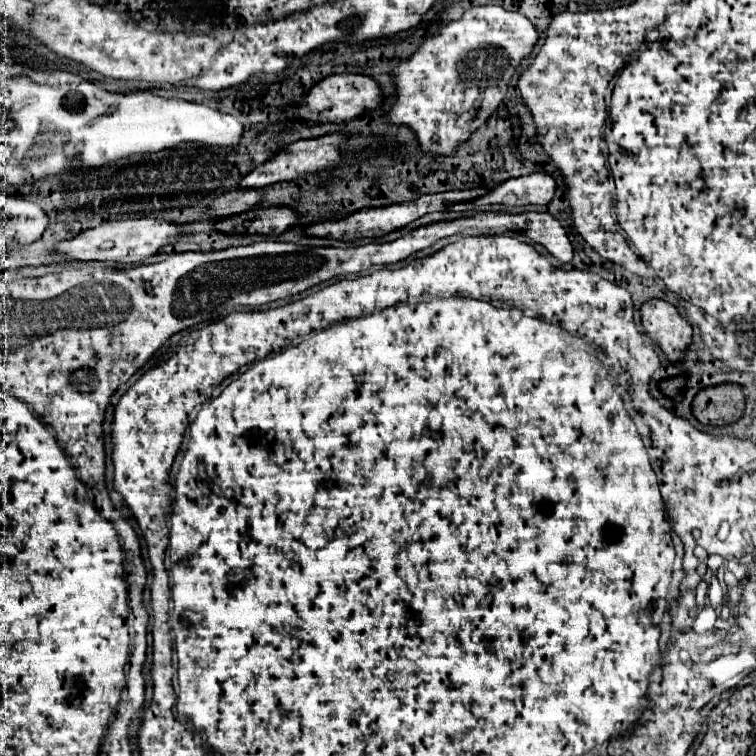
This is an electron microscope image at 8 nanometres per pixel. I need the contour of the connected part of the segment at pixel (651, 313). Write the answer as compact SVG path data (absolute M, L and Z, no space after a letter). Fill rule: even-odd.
M648 300L640 308L642 326L650 340L658 344L672 364L682 362L692 344L692 326L678 314L678 310L664 300Z

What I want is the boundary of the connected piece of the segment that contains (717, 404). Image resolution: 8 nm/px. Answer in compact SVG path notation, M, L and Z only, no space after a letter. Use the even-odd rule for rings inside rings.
M736 384L704 388L692 402L692 414L702 424L726 426L744 414L744 394Z

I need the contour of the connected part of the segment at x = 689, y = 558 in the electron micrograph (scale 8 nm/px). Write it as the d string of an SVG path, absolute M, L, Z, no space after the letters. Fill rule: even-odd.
M686 542L686 552L684 552L684 572L694 572L694 570L696 570L698 558L694 556L692 548L694 548L694 544L688 544L688 542Z

